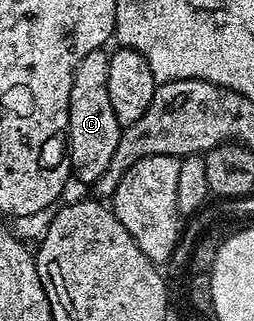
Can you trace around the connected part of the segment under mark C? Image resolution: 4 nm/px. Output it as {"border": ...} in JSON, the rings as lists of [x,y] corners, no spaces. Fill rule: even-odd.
{"border":[[[106,49],[94,50],[77,64],[69,92],[67,152],[76,179],[94,184],[102,176],[105,168],[109,168],[109,160],[113,160],[113,152],[117,152],[120,129],[113,104],[109,104],[109,54]]]}

